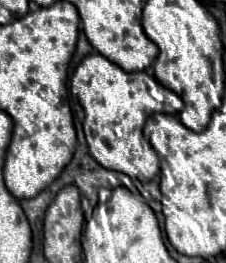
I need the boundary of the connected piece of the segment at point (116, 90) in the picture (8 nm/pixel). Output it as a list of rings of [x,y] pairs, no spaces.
[[[89,54],[81,60],[71,76],[69,92],[71,108],[78,118],[83,118],[89,152],[103,168],[123,172],[141,182],[149,182],[155,174],[159,174],[161,160],[144,137],[143,127],[151,114],[177,114],[183,108],[183,102],[175,92],[145,71],[121,70],[101,54]]]

